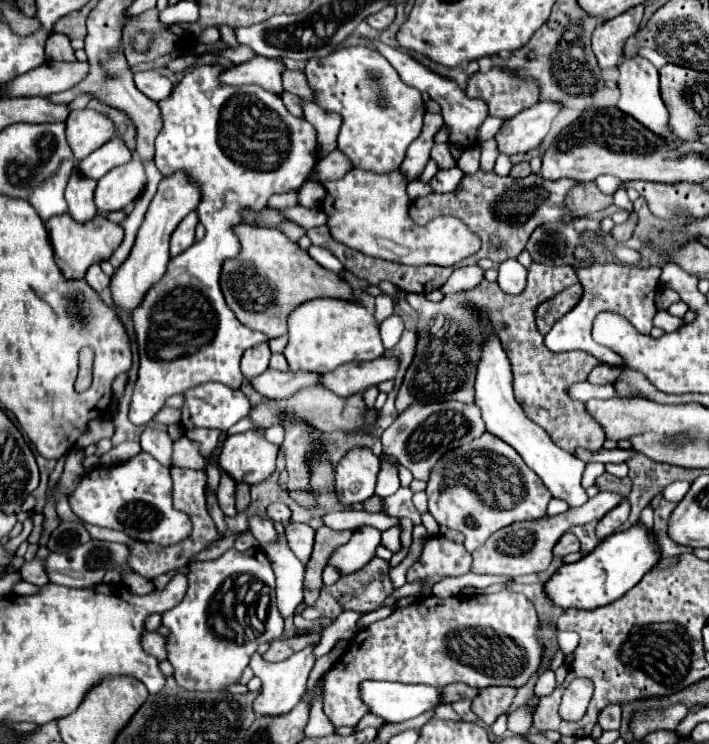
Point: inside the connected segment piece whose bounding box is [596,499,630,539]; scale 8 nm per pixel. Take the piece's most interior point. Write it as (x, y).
(612, 520)

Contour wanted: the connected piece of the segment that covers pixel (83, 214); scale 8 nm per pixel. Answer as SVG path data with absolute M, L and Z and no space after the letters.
M78 171L72 173L66 187L66 203L68 203L68 213L74 221L86 223L94 219L94 215L98 215L96 205L92 201L94 187L96 187L96 181L82 177Z

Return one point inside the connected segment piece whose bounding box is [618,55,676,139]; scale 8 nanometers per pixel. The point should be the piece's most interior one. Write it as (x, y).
(639, 96)

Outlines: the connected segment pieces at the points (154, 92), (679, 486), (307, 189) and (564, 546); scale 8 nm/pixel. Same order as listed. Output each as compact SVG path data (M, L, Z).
M136 71L134 73L134 83L152 101L160 101L160 99L168 97L170 91L172 91L170 79L160 75L158 71Z
M676 481L676 483L672 483L672 485L668 485L668 487L664 489L664 497L666 497L668 501L672 501L672 503L678 503L678 501L686 495L688 487L690 487L688 481Z
M306 181L298 189L298 199L302 207L320 207L322 201L326 199L326 189L316 181Z
M564 533L564 535L560 537L560 541L556 543L556 547L554 547L554 555L564 557L564 555L574 553L574 551L580 551L580 541L578 541L578 537L576 537L574 533Z

